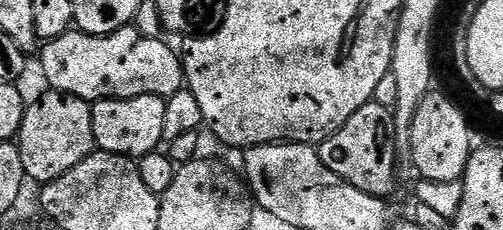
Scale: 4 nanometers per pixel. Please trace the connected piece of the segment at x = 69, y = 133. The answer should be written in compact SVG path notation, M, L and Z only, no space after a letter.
M47 92L25 108L18 134L24 175L41 183L66 175L70 167L78 167L96 149L91 104L69 93Z

